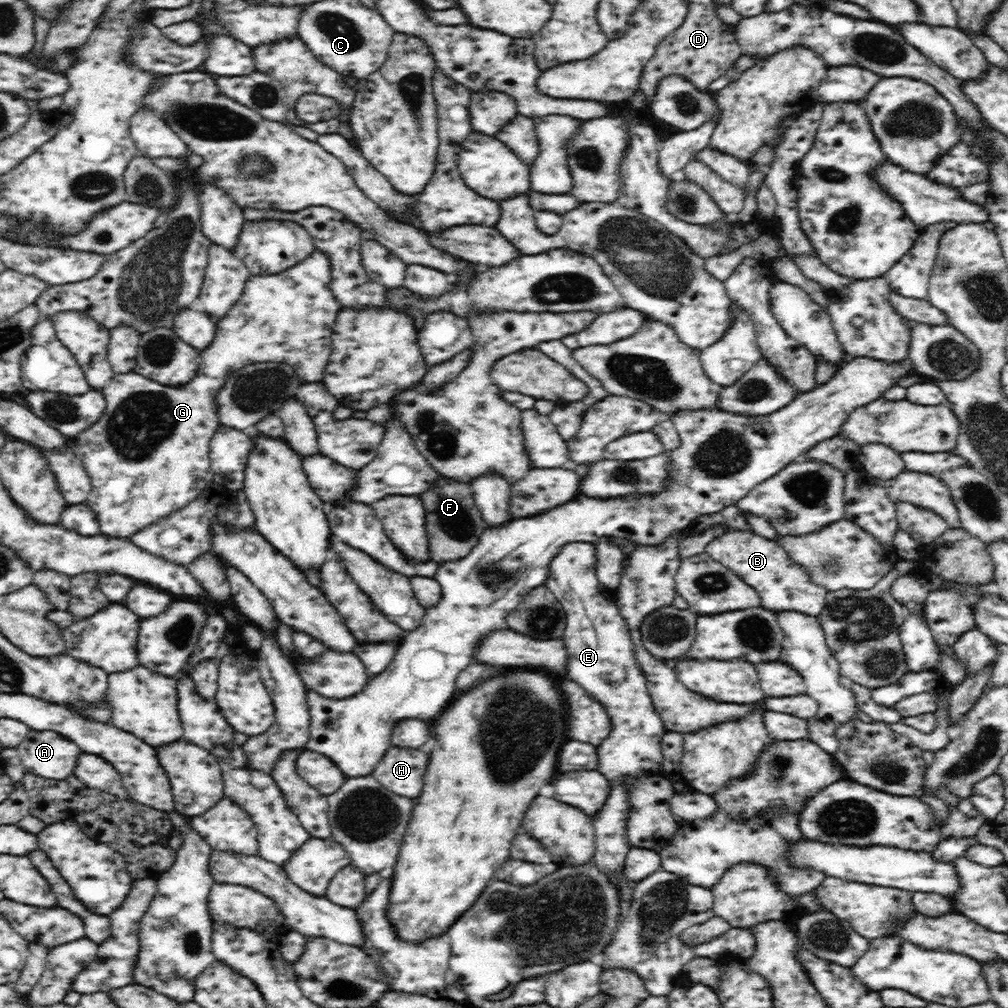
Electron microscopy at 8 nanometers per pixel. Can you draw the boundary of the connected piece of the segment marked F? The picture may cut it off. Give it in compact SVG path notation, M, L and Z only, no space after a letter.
M438 476L437 486L418 496L426 509L426 532L428 532L428 549L430 558L437 563L444 563L464 558L478 544L480 535L490 528L482 518L473 499L468 483Z

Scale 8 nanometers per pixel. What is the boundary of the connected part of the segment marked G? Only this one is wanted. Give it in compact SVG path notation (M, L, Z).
M320 249L278 274L250 276L240 300L226 316L216 320L216 336L212 344L200 351L198 375L185 386L166 387L134 371L115 374L112 382L100 391L106 400L102 418L76 435L76 446L72 448L91 478L92 491L85 502L96 513L100 534L130 538L142 528L191 503L208 487L212 481L210 443L221 427L215 396L224 388L226 378L232 372L256 362L284 362L294 366L305 384L322 380L322 372L333 350L332 328L341 310L330 282L330 259Z

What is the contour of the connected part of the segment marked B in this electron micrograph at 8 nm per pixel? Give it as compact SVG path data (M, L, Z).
M751 528L746 530L726 529L714 537L705 548L705 553L724 566L732 569L746 584L756 589L761 606L771 611L796 611L808 616L822 612L826 604L827 592L824 587L812 583L808 569L790 559L784 547L774 539L764 538Z

